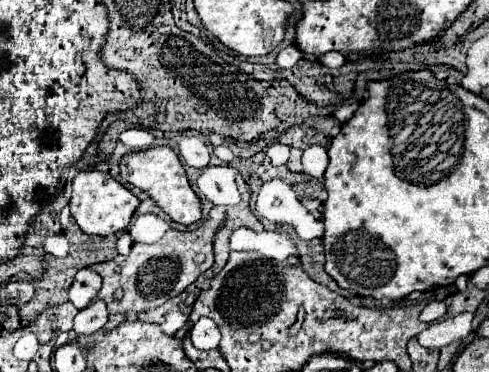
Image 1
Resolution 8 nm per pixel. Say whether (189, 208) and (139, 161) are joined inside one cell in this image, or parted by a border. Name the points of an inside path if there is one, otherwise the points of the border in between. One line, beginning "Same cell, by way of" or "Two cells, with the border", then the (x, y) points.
Same cell, by way of (186, 208)

